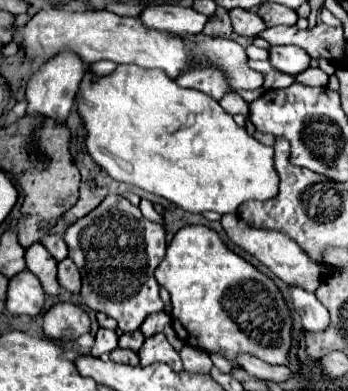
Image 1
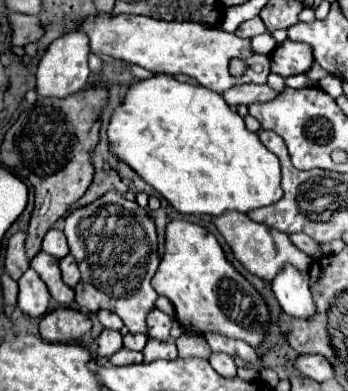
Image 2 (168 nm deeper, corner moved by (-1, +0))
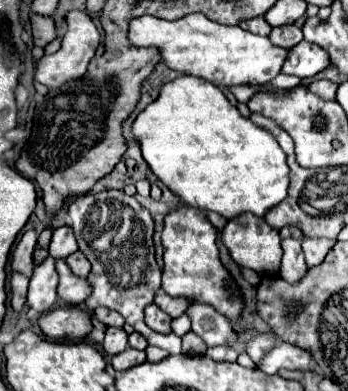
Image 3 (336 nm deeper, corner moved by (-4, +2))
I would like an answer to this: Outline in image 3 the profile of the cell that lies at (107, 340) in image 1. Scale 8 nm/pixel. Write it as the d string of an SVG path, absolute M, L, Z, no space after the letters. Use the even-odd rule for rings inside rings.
M107 328L105 330L105 340L103 340L103 350L109 356L115 356L127 348L127 334L123 328Z

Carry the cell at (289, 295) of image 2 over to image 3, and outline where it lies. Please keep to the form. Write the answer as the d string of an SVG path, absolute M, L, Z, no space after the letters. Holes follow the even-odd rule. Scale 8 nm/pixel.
M285 238L281 244L283 244L283 262L281 262L279 276L287 282L297 282L307 272L307 264L301 250L301 240Z

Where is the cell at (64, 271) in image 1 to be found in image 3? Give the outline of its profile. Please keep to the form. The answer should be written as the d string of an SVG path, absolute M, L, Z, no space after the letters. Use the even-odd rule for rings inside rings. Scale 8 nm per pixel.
M79 250L73 252L73 256L69 256L65 262L69 264L69 268L71 268L73 274L77 274L77 276L81 276L81 278L87 278L87 274L89 274L89 270L91 270L91 264L89 264L89 260L87 260Z

